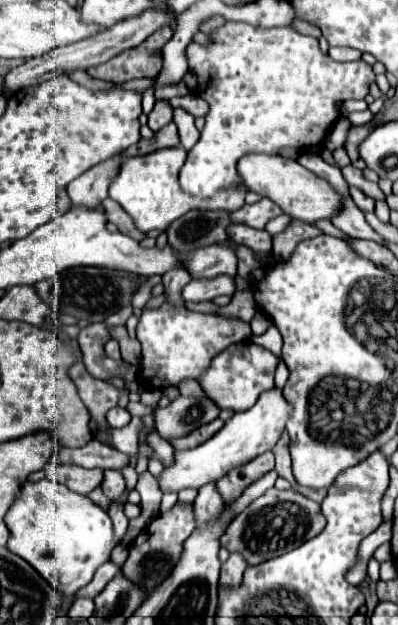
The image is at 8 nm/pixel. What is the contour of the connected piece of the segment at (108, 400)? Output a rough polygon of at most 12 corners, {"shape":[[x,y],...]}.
{"shape":[[76,363],[68,375],[100,431],[118,389],[94,379]]}

